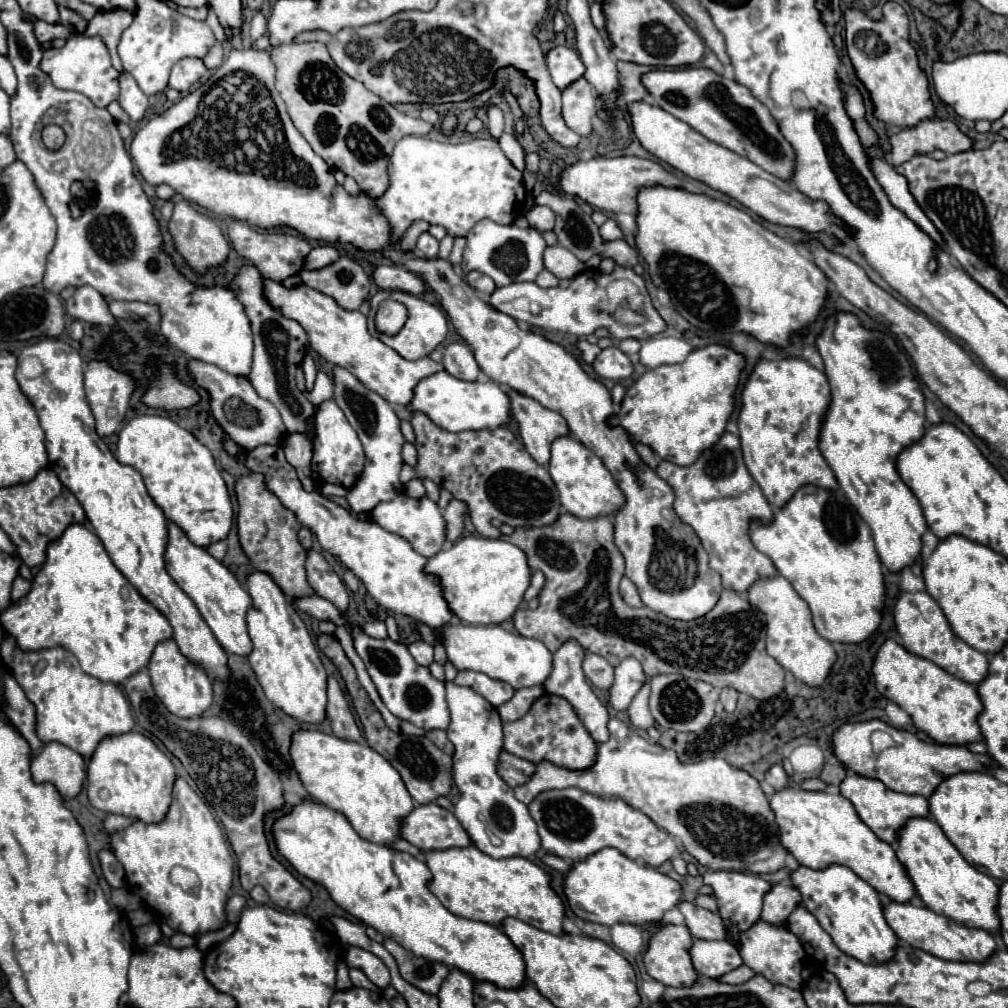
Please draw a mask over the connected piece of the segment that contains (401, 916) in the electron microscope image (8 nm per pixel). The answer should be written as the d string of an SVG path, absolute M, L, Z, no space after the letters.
M312 800L302 802L292 814L276 820L274 838L278 852L302 876L326 886L340 908L400 942L408 952L428 962L458 968L474 980L492 982L502 990L526 984L524 958L500 928L448 912L428 888L432 872L424 862L360 838L344 814Z

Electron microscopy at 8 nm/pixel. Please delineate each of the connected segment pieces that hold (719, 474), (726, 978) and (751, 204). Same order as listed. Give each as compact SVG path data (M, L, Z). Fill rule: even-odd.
M726 432L692 466L676 466L662 460L656 472L674 488L676 514L682 522L690 524L702 540L704 550L710 554L710 566L722 576L722 586L726 590L744 594L756 580L778 574L772 560L758 552L750 540L750 524L754 520L770 524L774 510L744 466L738 436Z
M742 964L742 966L738 966L736 970L724 974L724 976L720 978L720 982L724 982L724 984L744 984L744 982L748 982L752 976L756 976L756 972L754 972L752 968L748 968L746 964Z
M634 102L628 106L630 116L632 116L632 128L634 134L638 136L640 144L654 154L658 160L674 166L676 170L684 172L686 176L700 180L708 184L714 190L720 190L728 194L730 198L738 200L746 208L750 208L754 214L758 214L764 220L770 220L774 224L784 224L784 226L794 226L804 232L822 232L826 230L828 224L838 224L840 220L834 218L828 210L828 206L820 200L812 200L792 182L786 182L766 170L762 170L758 164L750 162L748 158L708 140L694 128L690 128L686 122L678 120L676 116L668 114L666 110L658 106L650 106L648 102Z

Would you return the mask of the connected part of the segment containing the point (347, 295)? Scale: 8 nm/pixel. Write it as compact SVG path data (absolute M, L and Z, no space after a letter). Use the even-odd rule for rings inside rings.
M348 256L320 270L302 270L300 278L302 284L332 296L346 310L358 310L370 294L368 274Z

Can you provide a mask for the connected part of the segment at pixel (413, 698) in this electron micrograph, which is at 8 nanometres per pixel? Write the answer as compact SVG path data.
M354 628L354 646L360 658L364 660L368 674L378 688L378 694L382 696L384 704L388 706L392 714L424 730L436 730L436 728L446 730L448 728L450 712L448 712L446 698L444 698L444 682L436 680L426 666L420 666L404 644L394 642L390 638L376 640L376 638L366 636L360 628Z

